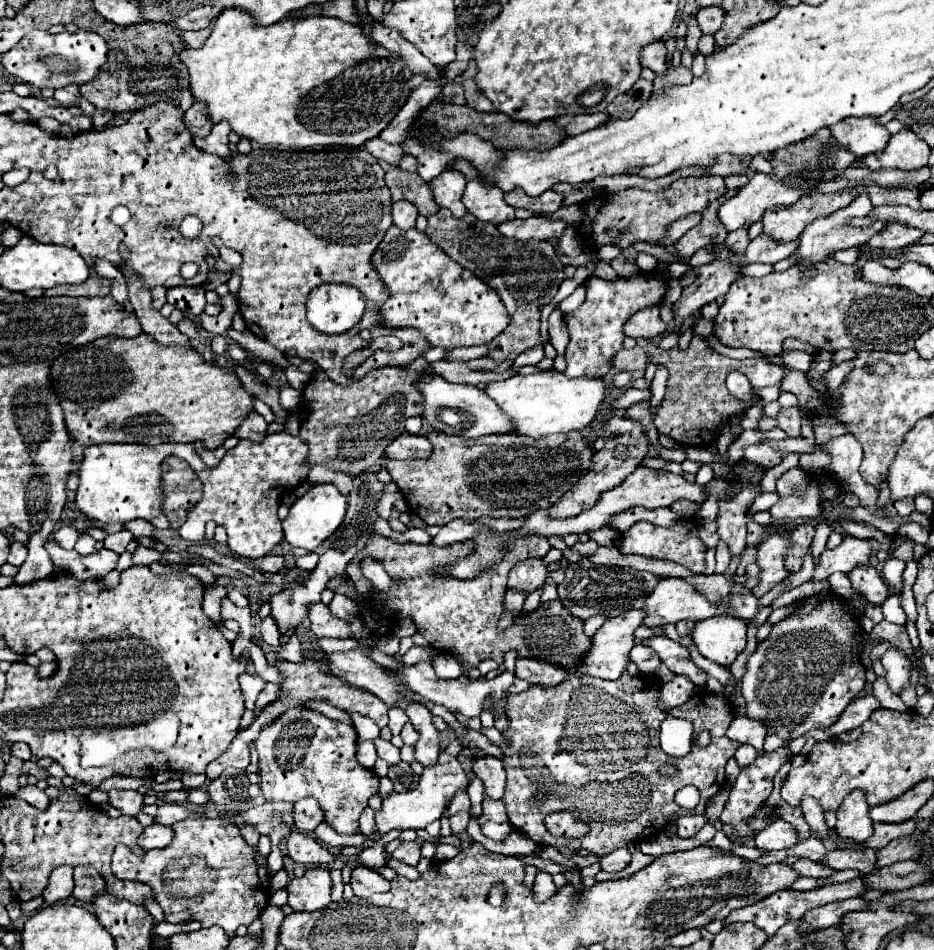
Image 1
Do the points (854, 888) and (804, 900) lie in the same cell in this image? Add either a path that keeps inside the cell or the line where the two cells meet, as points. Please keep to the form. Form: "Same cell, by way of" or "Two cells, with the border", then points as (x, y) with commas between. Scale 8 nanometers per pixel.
Same cell, by way of (829, 893)

